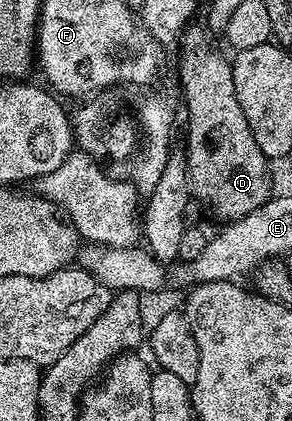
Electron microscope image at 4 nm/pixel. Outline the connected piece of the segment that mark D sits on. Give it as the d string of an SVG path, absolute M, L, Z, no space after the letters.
M190 24L180 35L180 45L182 44L182 90L186 93L186 122L190 125L190 135L186 138L186 147L184 153L186 155L186 172L190 180L190 189L193 197L198 198L221 220L233 220L235 218L243 218L252 213L256 208L260 208L272 197L270 190L270 166L271 163L264 156L264 152L260 152L260 148L256 145L256 136L252 136L252 128L248 128L248 119L244 116L244 108L240 108L240 100L236 100L236 83L232 80L232 62L229 57L225 58L220 51L214 47L211 31L205 25L196 26Z

